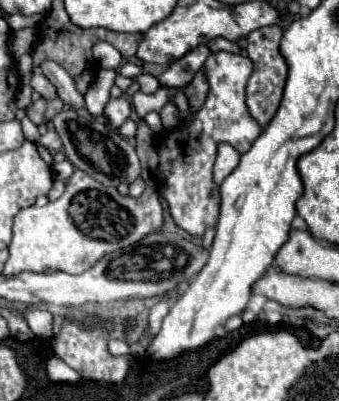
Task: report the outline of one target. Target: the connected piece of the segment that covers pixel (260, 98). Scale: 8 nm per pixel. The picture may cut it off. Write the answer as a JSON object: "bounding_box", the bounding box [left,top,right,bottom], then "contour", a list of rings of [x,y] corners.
{"bounding_box":[247,26,287,128],"contour":[[[279,26],[257,28],[247,36],[247,52],[253,62],[253,74],[247,82],[247,108],[261,128],[265,128],[269,120],[275,116],[283,96],[285,80],[287,80],[287,64],[285,64],[285,58],[279,54],[281,36],[283,36],[283,30]]]}

